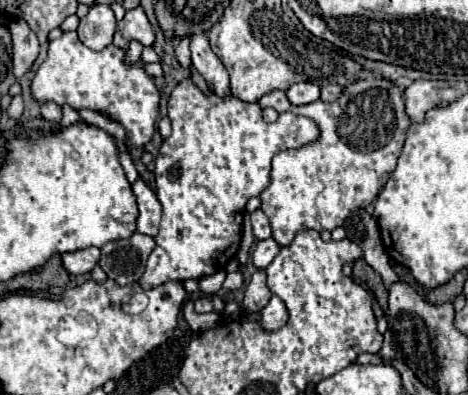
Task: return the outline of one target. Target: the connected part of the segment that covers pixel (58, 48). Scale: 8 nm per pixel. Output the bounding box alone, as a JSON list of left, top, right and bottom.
[32,32,160,148]

